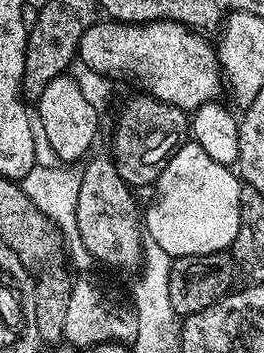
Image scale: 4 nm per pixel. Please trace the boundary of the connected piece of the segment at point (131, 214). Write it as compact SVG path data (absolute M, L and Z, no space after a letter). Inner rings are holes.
M112 154L88 156L85 168L80 168L76 234L82 239L83 248L94 260L121 269L136 270L143 261L142 212L137 211L134 192L119 177Z

